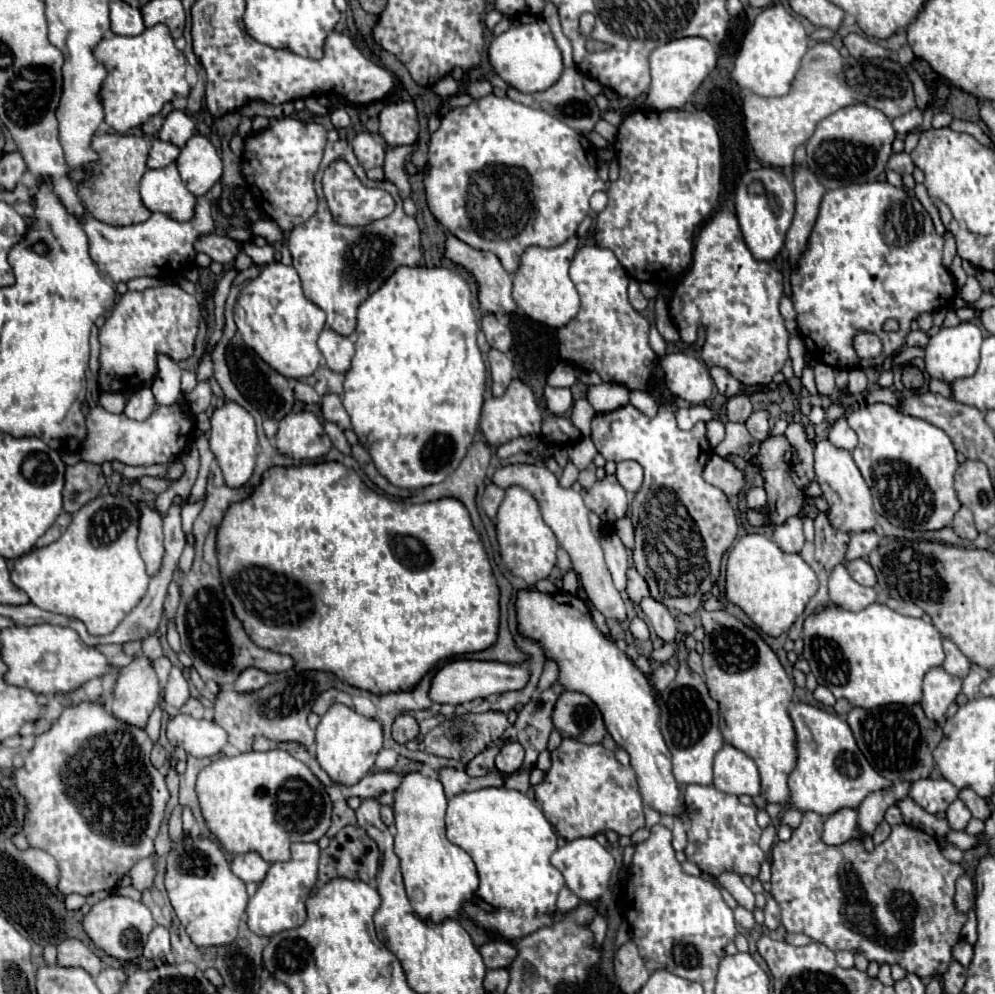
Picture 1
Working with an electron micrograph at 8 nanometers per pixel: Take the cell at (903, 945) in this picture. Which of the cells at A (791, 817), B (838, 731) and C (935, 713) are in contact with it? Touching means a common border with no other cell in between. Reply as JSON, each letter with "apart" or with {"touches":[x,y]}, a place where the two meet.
{"A":{"touches":[799,822]},"B":{"touches":[815,813]},"C":"apart"}

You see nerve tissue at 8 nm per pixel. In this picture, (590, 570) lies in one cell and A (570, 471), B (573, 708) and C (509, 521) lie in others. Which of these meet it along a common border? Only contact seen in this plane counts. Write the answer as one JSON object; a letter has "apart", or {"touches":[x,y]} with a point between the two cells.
{"A":{"touches":[561,484]},"B":"apart","C":{"touches":[539,510]}}

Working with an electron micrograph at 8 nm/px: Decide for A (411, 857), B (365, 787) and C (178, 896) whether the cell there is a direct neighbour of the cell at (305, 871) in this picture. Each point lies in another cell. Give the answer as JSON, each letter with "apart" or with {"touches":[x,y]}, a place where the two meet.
{"A":"apart","B":"apart","C":{"touches":[265,874]}}

